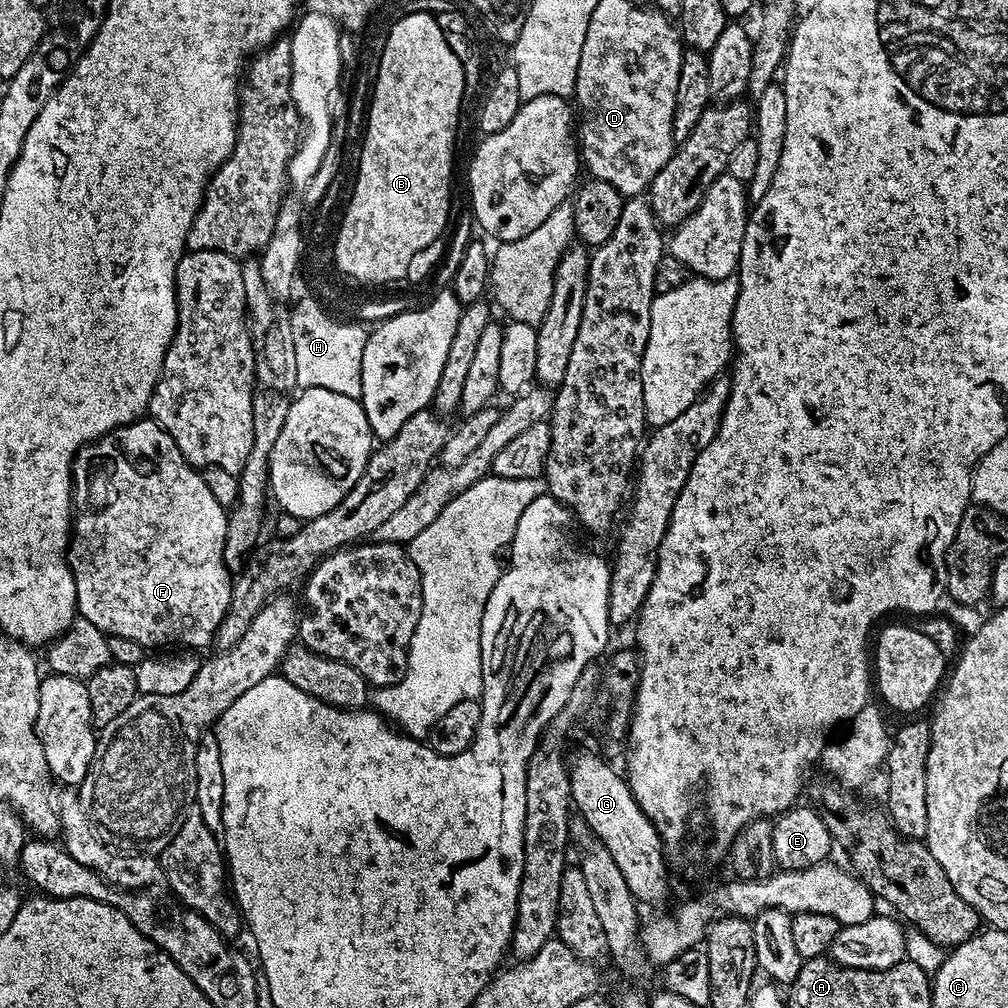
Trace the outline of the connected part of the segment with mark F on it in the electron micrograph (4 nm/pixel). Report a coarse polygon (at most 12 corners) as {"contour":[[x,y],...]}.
{"contour":[[151,418],[82,445],[76,611],[201,650],[228,512]]}

